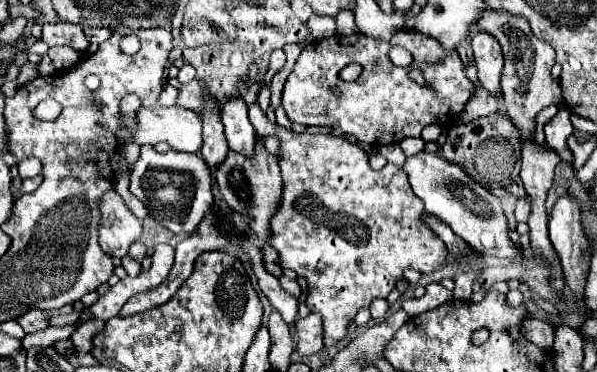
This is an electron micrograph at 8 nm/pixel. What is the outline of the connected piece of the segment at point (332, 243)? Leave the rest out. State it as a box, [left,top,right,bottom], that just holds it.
[249,106,447,346]

